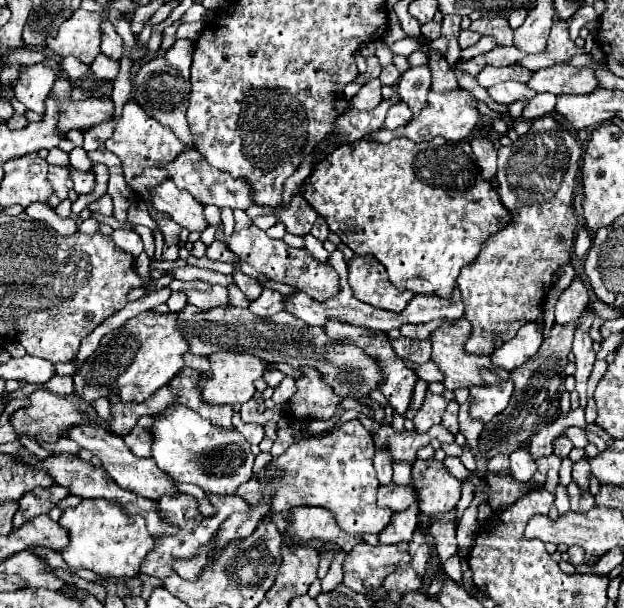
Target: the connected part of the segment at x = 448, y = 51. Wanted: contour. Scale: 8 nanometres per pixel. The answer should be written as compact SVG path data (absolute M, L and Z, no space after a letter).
M445 16L443 26L441 26L441 38L433 40L431 46L439 50L447 62L453 66L459 56L461 56L461 46L459 46L459 30L461 30L461 16Z

